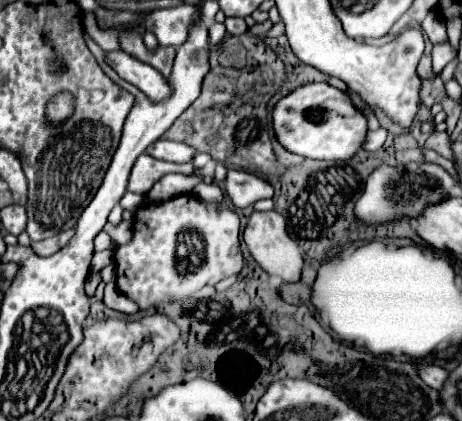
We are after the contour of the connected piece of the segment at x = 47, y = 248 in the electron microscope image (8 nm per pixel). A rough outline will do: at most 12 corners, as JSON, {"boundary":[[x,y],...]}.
{"boundary":[[74,228],[52,238],[32,242],[38,254],[48,256],[64,248]]}

